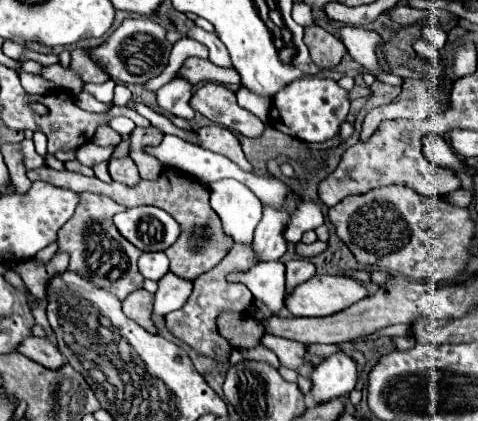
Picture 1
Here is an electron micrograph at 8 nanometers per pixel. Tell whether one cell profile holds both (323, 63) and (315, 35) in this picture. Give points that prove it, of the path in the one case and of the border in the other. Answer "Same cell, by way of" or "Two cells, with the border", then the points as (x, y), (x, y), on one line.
Same cell, by way of (324, 48)

